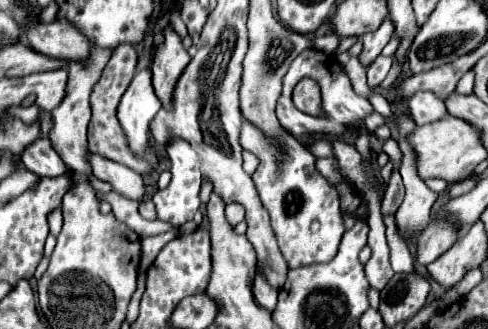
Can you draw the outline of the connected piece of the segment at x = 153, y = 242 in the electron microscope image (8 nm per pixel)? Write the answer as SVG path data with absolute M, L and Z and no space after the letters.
M168 230L168 232L164 232L164 234L158 234L156 236L150 236L150 238L142 239L140 265L148 269L160 252L160 248L162 248L164 244L168 244L170 240L174 240L176 236L178 236L176 230Z

